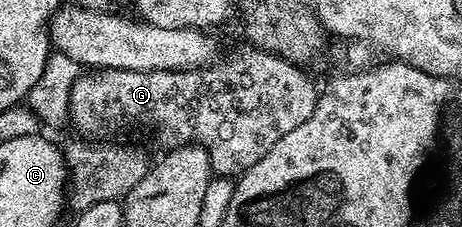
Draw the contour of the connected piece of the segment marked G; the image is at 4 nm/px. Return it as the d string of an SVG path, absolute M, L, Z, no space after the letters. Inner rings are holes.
M247 49L241 55L236 55L233 59L228 59L225 63L217 62L215 65L206 66L200 70L184 70L184 71L127 71L122 68L99 68L88 69L81 73L74 81L73 89L70 90L68 119L70 123L77 127L81 136L87 137L92 141L108 141L119 133L123 127L149 127L156 134L158 142L164 146L164 149L175 149L178 147L187 147L189 145L199 145L210 157L212 162L212 170L220 177L239 177L244 172L249 171L255 163L262 161L262 157L266 157L266 153L270 153L270 149L274 149L274 145L278 145L278 141L282 141L282 137L286 137L286 133L290 133L290 129L298 129L298 125L302 125L302 121L306 121L310 117L310 113L314 113L316 101L318 98L318 87L312 84L312 79L307 75L307 70L301 69L297 64L289 63L287 59L280 58L279 55L269 55L267 51L259 49Z

